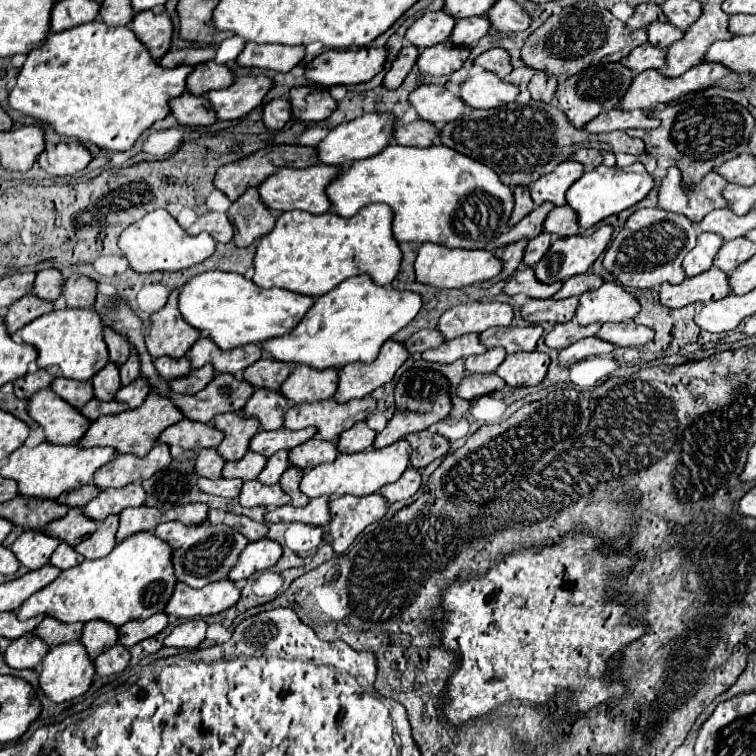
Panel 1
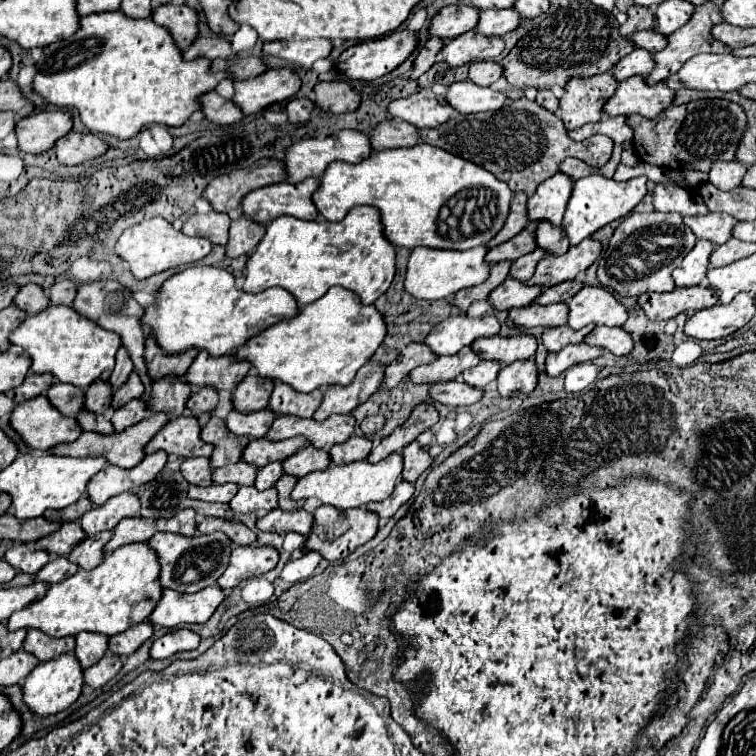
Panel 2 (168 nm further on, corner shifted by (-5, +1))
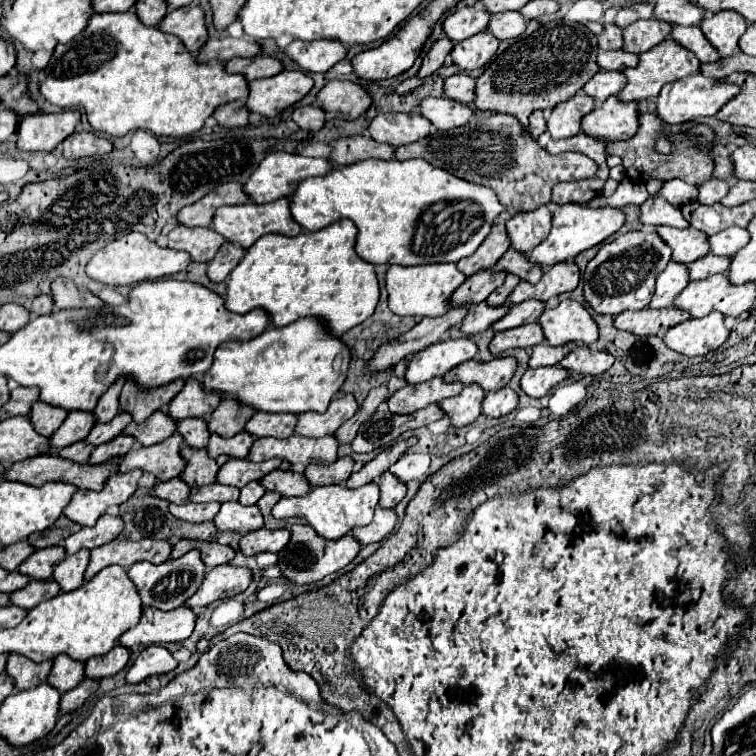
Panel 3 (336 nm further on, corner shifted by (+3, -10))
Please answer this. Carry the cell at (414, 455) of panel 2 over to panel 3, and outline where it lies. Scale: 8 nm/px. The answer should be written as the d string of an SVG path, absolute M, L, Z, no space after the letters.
M385 472L377 478L379 486L379 506L381 508L395 508L405 498L405 484L401 484L393 474Z

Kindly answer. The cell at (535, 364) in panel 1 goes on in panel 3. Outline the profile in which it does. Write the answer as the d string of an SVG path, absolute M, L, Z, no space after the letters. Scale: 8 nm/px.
M505 386L497 392L487 392L487 396L483 400L483 414L491 416L491 418L507 416L515 408L517 408L517 394L509 386Z

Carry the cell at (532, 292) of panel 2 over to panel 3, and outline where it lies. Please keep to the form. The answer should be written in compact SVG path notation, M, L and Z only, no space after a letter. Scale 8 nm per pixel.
M487 302L473 304L473 308L469 308L467 316L463 318L461 332L463 332L465 336L479 334L479 332L487 330L493 322L497 322L499 318L503 318L507 312L509 312L509 306L507 306L507 304L503 304L503 306L499 306L499 308L493 308L493 306L489 306Z

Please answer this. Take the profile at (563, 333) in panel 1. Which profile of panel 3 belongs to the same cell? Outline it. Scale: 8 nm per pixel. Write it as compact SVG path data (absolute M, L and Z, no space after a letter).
M539 344L533 348L531 358L529 358L529 368L541 368L541 366L555 366L559 364L577 344L563 344L563 346L549 346L549 344Z

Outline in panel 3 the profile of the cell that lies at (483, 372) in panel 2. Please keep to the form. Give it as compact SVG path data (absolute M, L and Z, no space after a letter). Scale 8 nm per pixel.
M471 384L471 386L465 386L459 396L443 400L439 408L451 420L453 428L463 428L477 420L477 416L481 414L483 398L485 398L485 390L477 384Z

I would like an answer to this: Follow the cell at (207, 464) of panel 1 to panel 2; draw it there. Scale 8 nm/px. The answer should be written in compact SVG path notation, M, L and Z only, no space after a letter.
M195 457L195 459L187 459L181 465L181 473L183 477L193 483L193 485L211 485L213 483L213 469L209 465L207 457Z

